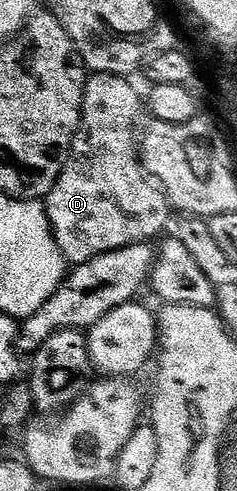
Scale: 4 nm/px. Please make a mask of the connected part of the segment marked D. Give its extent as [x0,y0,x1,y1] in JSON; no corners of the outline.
[45,74,169,265]

